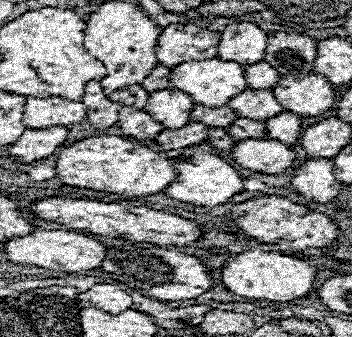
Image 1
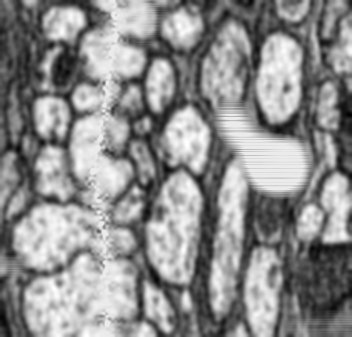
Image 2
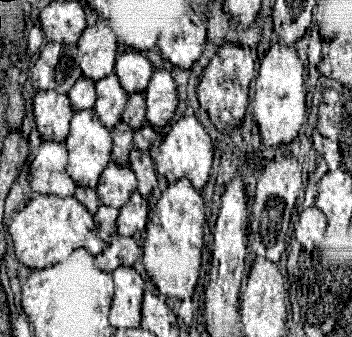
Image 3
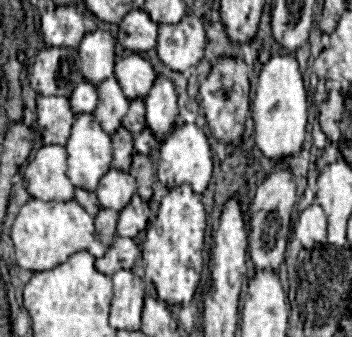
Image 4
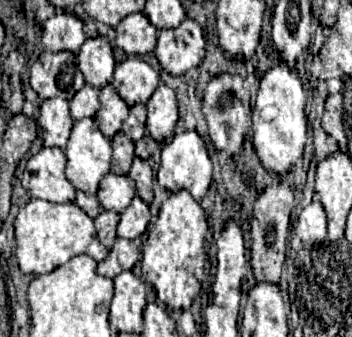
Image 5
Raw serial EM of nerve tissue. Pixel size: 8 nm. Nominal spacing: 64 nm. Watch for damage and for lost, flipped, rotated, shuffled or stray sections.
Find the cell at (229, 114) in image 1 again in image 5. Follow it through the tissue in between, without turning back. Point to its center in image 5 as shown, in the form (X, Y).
(123, 146)

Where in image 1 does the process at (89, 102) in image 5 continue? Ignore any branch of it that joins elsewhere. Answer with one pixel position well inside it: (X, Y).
(261, 76)

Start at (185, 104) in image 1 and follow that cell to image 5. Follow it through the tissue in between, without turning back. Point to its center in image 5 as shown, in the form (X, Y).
(116, 192)

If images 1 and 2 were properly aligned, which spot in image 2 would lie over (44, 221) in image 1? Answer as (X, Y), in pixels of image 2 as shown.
(234, 292)

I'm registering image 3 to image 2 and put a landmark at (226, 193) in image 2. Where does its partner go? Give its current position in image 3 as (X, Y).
(226, 199)

